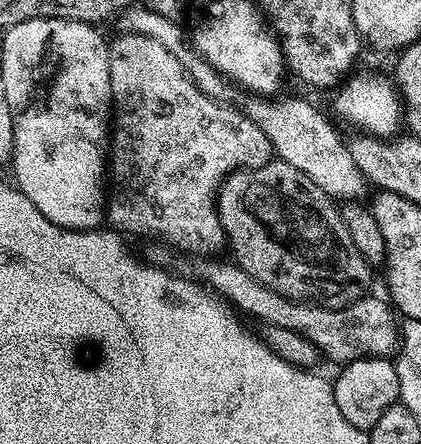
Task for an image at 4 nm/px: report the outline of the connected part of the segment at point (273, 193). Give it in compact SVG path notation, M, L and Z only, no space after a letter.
M273 159L262 167L257 169L241 169L239 173L230 173L220 187L220 196L216 198L216 209L220 212L220 222L224 228L224 239L227 248L232 248L231 256L236 264L242 267L242 271L249 273L254 279L258 279L258 283L262 283L266 287L270 287L270 291L278 291L278 295L288 297L291 301L303 301L310 305L321 305L327 309L341 309L350 303L360 300L361 297L369 296L372 285L373 266L368 264L358 247L354 247L354 239L350 239L350 231L346 231L346 223L342 223L342 215L338 208L337 202L331 197L327 197L322 191L322 187L318 187L318 183L314 183L314 179L306 179L306 175L302 171L298 171L298 167L290 167L290 163L279 159Z

